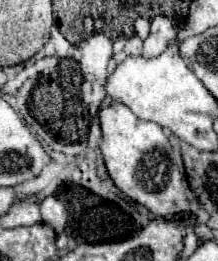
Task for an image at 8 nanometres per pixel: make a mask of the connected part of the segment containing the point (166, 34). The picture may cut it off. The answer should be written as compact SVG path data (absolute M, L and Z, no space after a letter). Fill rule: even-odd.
M155 16L151 22L151 34L143 44L141 56L145 58L155 58L159 56L173 40L177 34L177 24L169 16Z

